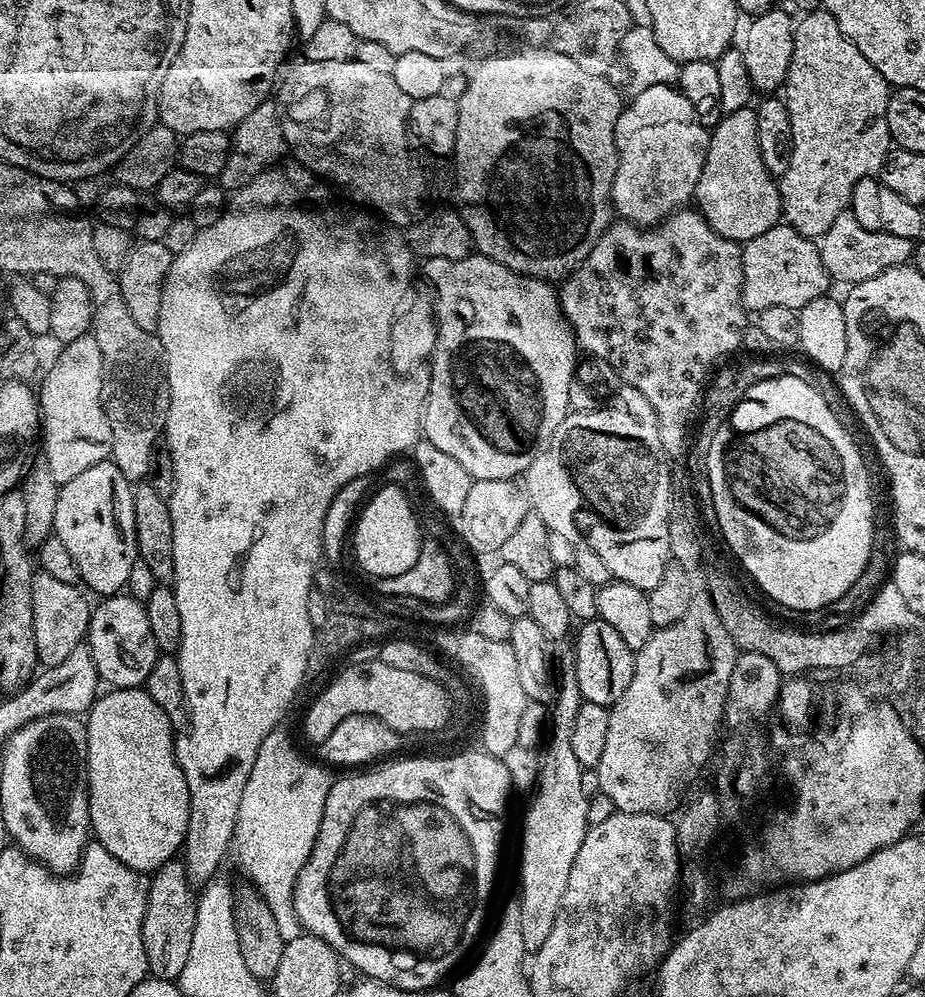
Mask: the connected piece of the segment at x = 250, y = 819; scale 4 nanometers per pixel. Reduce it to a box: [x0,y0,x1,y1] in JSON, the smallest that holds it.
[232,730,330,938]

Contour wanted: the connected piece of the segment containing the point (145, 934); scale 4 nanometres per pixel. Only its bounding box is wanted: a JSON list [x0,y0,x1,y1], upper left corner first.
[142,859,197,981]

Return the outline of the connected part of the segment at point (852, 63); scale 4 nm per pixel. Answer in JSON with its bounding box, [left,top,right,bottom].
[778,12,893,238]

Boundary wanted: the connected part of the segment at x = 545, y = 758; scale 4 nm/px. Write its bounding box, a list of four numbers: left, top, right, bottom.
[518,678,589,949]

